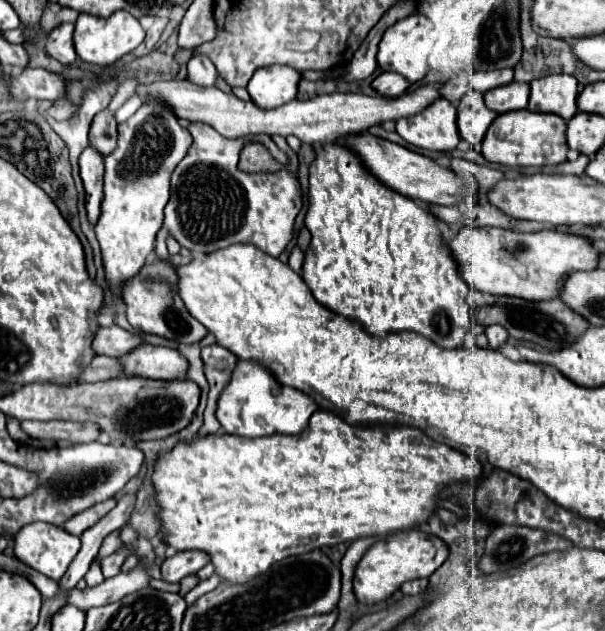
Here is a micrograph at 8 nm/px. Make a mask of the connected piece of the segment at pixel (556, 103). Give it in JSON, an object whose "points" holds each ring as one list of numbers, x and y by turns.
{"points":[[547,75,531,81,529,109,555,113,569,121,577,113,579,85,573,75]]}

